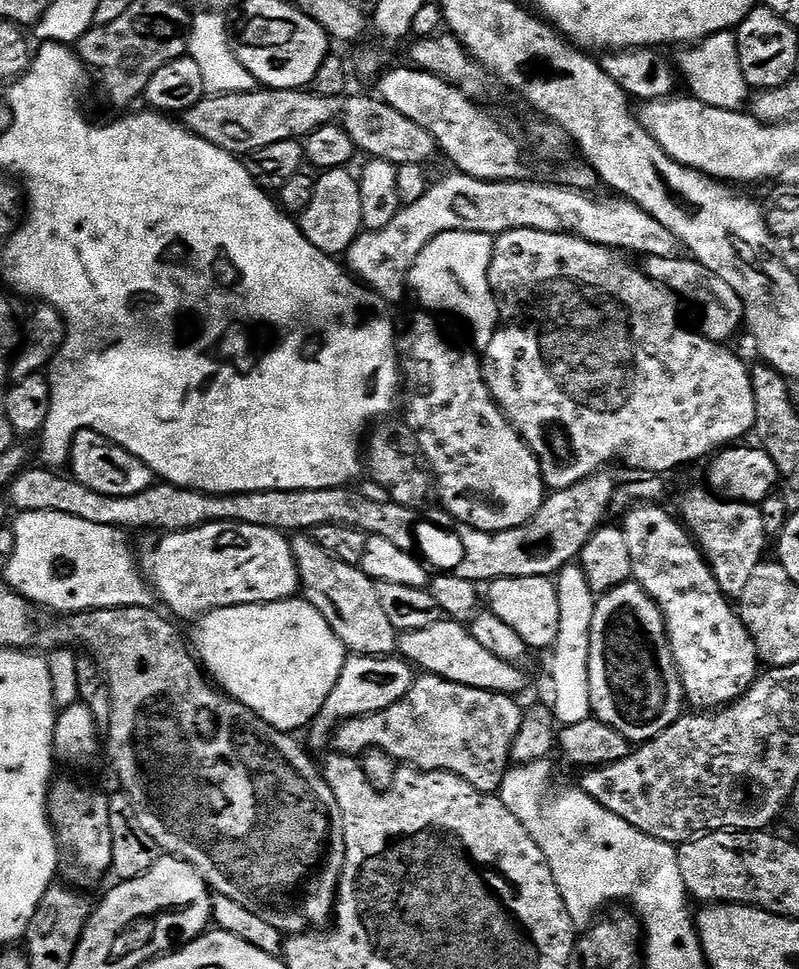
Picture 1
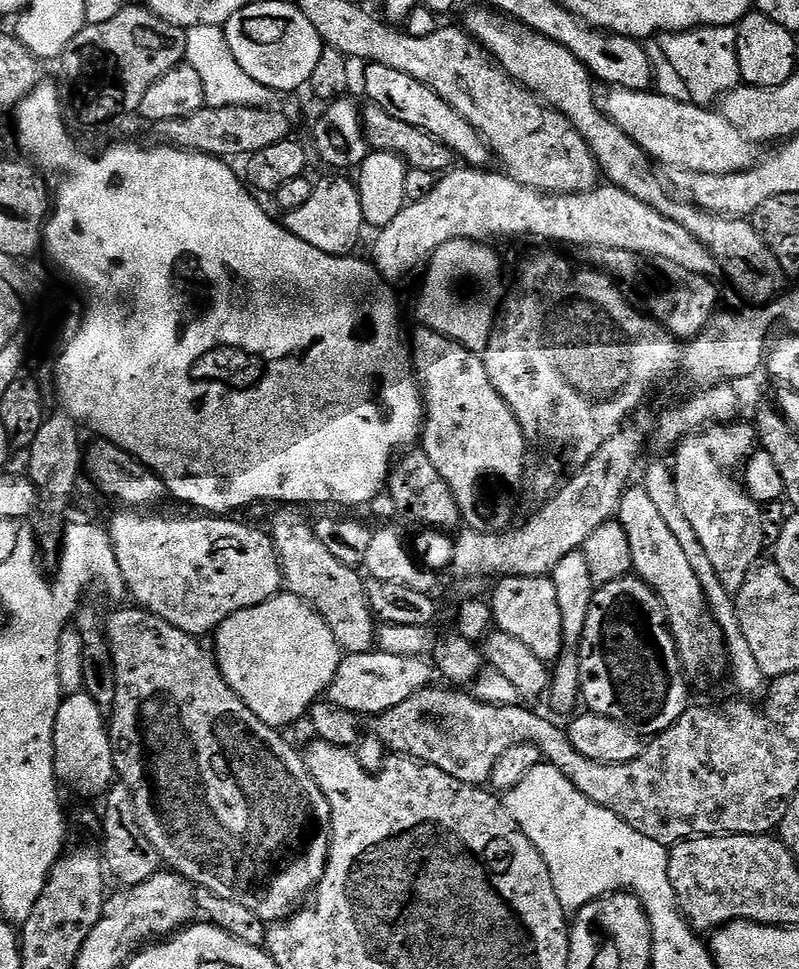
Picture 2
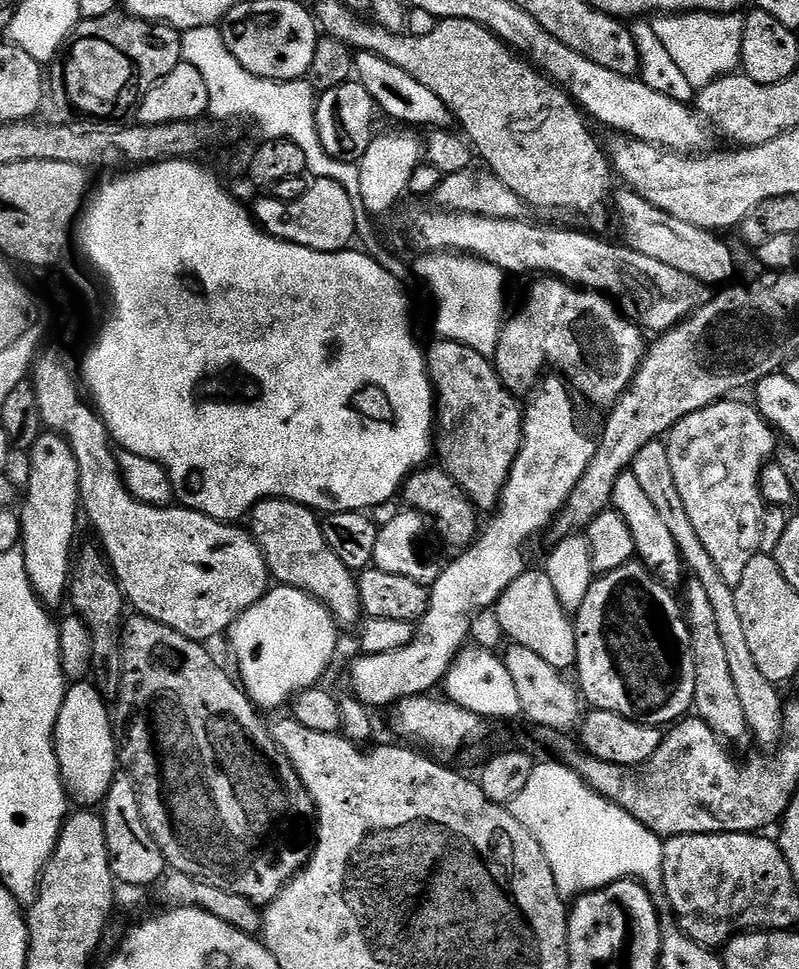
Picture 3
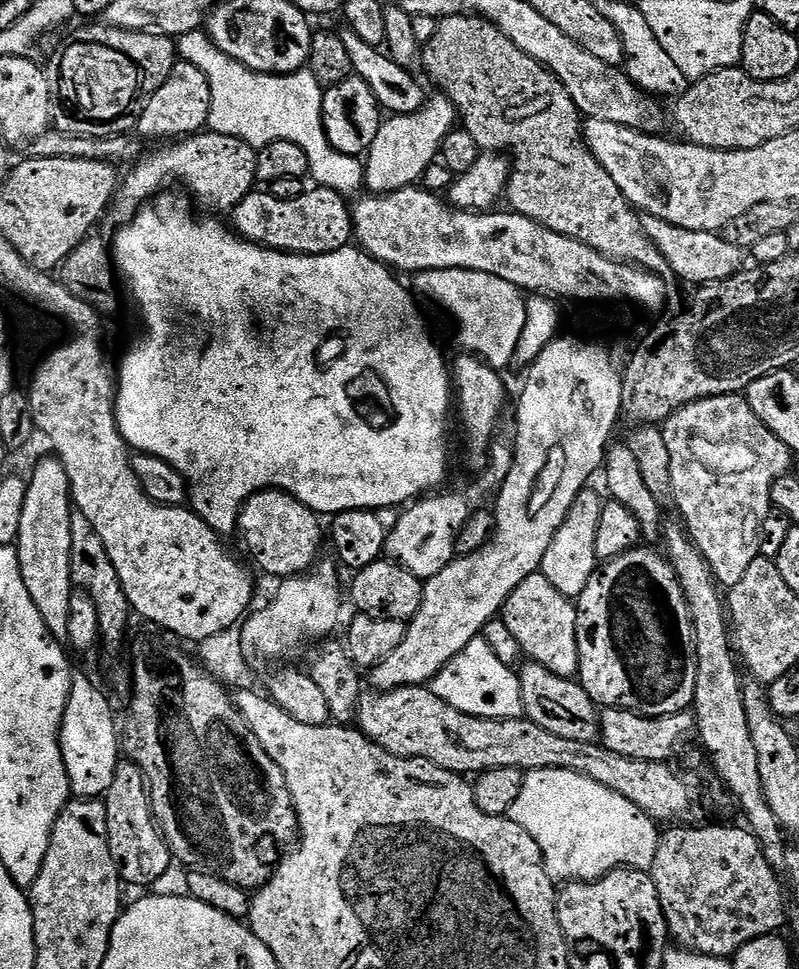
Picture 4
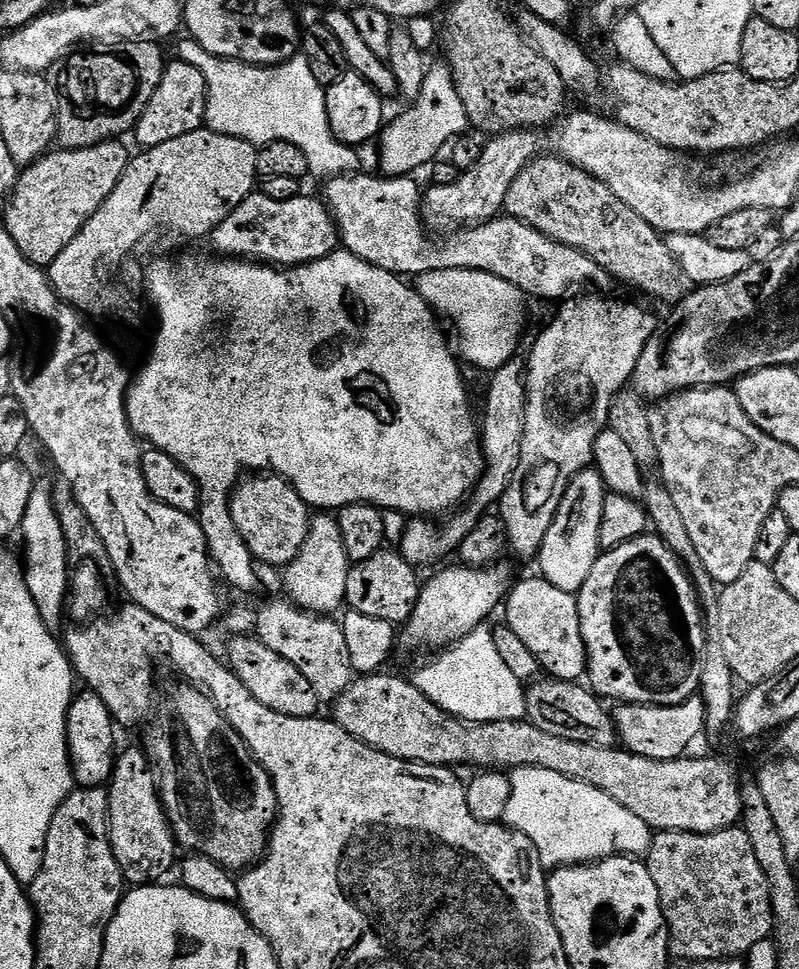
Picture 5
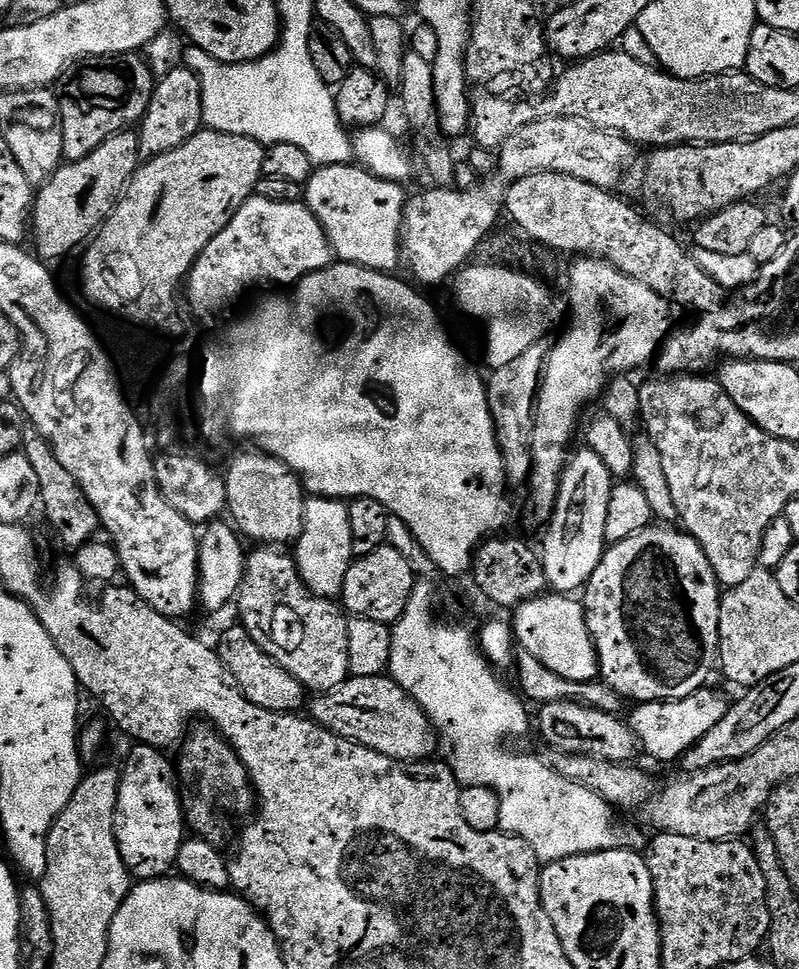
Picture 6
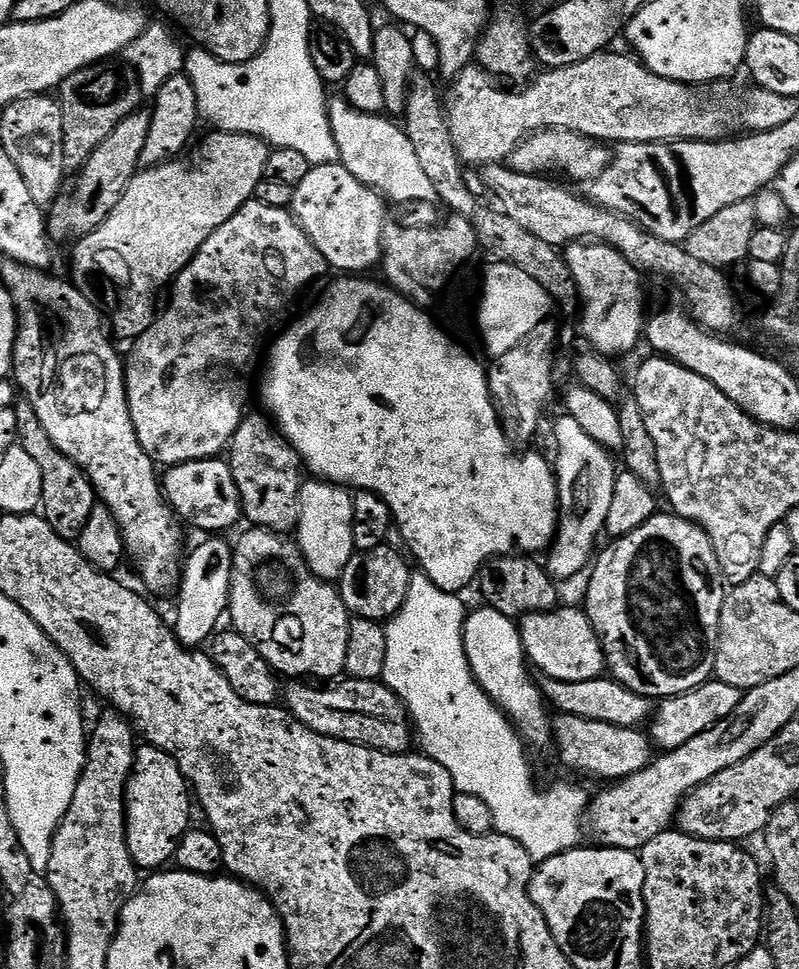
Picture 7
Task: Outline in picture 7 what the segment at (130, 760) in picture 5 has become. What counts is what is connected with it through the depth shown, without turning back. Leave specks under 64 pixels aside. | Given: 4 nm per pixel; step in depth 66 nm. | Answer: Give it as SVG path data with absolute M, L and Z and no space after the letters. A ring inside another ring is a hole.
M141 743L124 795L126 842L137 869L160 870L173 863L180 839L187 834L194 812L194 796L178 762L152 744Z

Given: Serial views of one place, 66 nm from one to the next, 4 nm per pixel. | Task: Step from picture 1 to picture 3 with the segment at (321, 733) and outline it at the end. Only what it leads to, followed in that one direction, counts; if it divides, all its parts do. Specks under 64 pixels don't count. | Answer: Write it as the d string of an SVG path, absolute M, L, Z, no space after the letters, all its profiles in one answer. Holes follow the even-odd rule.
M552 374L541 379L538 387L531 393L532 401L529 402L528 408L526 404L523 409L524 443L520 446L520 453L516 455L510 478L504 487L504 493L500 496L500 506L489 519L493 520L489 524L487 521L486 527L479 533L472 547L463 549L457 555L460 557L448 569L445 567L439 578L431 584L428 609L418 622L414 638L402 650L390 650L390 654L357 655L357 660L352 664L351 691L363 704L368 705L369 709L377 710L376 708L384 707L387 709L396 705L399 700L406 699L407 696L423 696L443 685L445 676L452 668L453 660L469 643L474 617L482 610L492 608L506 590L506 586L510 586L514 578L524 573L526 570L524 547L539 532L544 532L547 528L549 531L550 525L563 512L582 474L586 474L596 454L597 445L595 439L591 440L584 433L584 428L576 417L576 404L568 397L567 387L569 388L569 385L559 375Z

